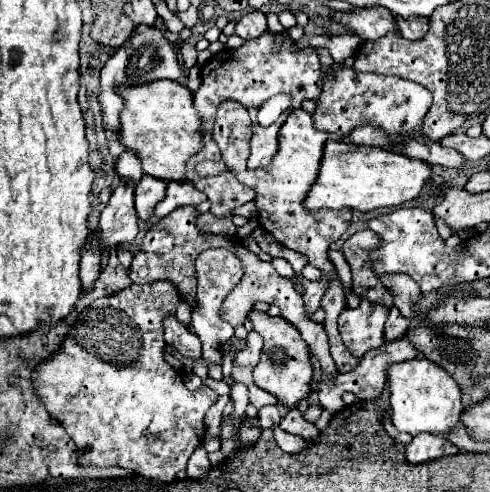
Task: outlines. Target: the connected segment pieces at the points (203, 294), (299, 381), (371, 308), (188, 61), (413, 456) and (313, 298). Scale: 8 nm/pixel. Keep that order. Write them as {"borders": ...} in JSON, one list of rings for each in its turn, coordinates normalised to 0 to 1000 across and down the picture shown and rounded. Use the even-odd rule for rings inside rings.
{"borders":[[[[439,504],[406,516],[398,528],[398,545],[402,545],[402,602],[398,602],[398,626],[390,646],[390,671],[406,683],[414,699],[414,728],[427,736],[451,740],[447,699],[476,683],[476,663],[451,646],[451,618],[463,606],[463,598],[488,577],[496,561],[496,541],[467,508]]],[[[512,630],[508,646],[516,654],[516,667],[537,683],[537,715],[524,748],[516,752],[520,780],[569,809],[578,825],[602,829],[631,797],[635,797],[635,776],[639,776],[639,740],[635,740],[635,720],[627,695],[614,687],[610,671],[590,659],[573,642],[545,642],[541,634]]],[[[737,610],[737,622],[716,630],[704,626],[692,642],[692,679],[708,711],[741,728],[745,715],[773,707],[782,695],[782,659],[794,626],[757,618],[753,610]]],[[[378,85],[378,89],[369,93],[369,114],[373,114],[373,122],[378,122],[378,138],[390,138],[390,134],[402,130],[402,102],[398,102],[394,89]]],[[[851,882],[835,902],[831,902],[831,939],[835,943],[859,943],[871,935],[888,935],[888,931],[904,931],[904,927],[920,927],[933,923],[937,911],[929,902],[920,902],[908,886],[888,886],[888,882]]],[[[602,557],[602,569],[606,569],[606,577],[614,577],[618,589],[622,589],[622,598],[618,598],[622,630],[627,630],[627,642],[635,642],[635,638],[651,626],[651,614],[655,614],[663,589],[671,585],[671,573],[676,573],[676,569],[671,569],[671,565],[651,565],[651,569],[627,577],[627,565],[618,565],[614,557]]]]}

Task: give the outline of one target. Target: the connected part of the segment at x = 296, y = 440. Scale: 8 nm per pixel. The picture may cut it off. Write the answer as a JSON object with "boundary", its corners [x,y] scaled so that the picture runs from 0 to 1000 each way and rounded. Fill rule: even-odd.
{"boundary":[[[557,870],[557,878],[561,878],[561,898],[569,902],[569,911],[578,919],[610,923],[631,907],[631,898],[622,898],[614,886],[598,886],[598,882],[590,882],[590,878],[573,874],[573,870]]]}

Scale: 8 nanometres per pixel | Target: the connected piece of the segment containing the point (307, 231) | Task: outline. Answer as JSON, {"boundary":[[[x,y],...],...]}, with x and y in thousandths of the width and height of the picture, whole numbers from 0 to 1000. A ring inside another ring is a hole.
{"boundary":[[[455,207],[439,232],[435,276],[455,309],[459,333],[488,358],[488,366],[496,366],[496,374],[524,386],[520,415],[529,427],[529,455],[565,492],[622,516],[631,524],[631,537],[647,541],[659,557],[671,557],[671,553],[680,557],[684,541],[676,537],[667,508],[708,467],[716,451],[716,427],[712,423],[627,427],[618,415],[618,407],[627,402],[627,390],[647,366],[655,321],[659,321],[659,297],[671,285],[671,268],[647,264],[631,228],[614,220],[594,228],[578,260],[569,264],[569,317],[561,317],[549,341],[533,341],[533,346],[504,346],[500,329],[492,321],[480,321],[480,268],[484,268],[484,211]]]}

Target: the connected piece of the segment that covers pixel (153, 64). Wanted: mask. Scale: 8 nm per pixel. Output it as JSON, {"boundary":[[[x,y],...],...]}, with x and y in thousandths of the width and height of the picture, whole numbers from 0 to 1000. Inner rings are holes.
{"boundary":[[[333,41],[316,45],[308,53],[308,65],[296,69],[271,69],[210,134],[206,142],[206,191],[202,191],[202,207],[210,215],[210,260],[218,268],[227,268],[235,280],[243,280],[247,268],[247,252],[243,252],[243,232],[255,215],[255,203],[243,199],[243,175],[288,175],[288,171],[308,171],[320,163],[357,163],[365,171],[382,171],[382,154],[378,146],[365,138],[361,130],[361,114],[357,106],[349,106],[349,85],[341,85],[329,69],[329,61],[337,61]]]}

